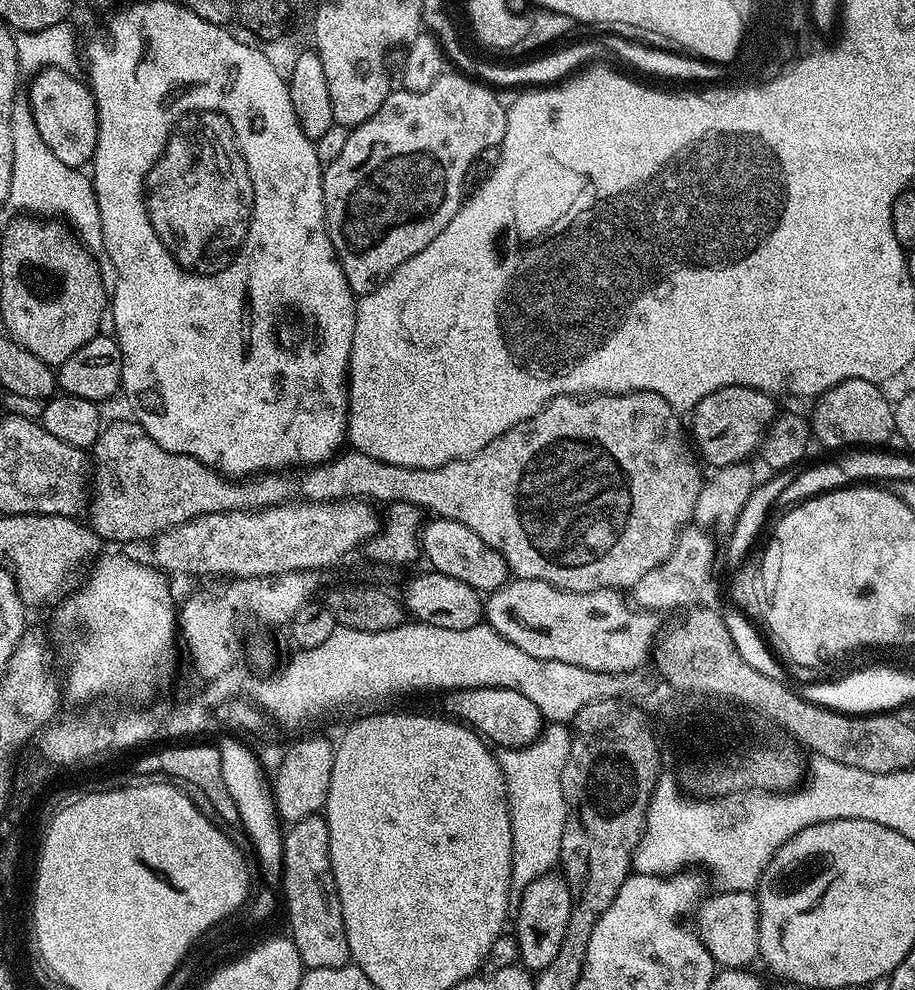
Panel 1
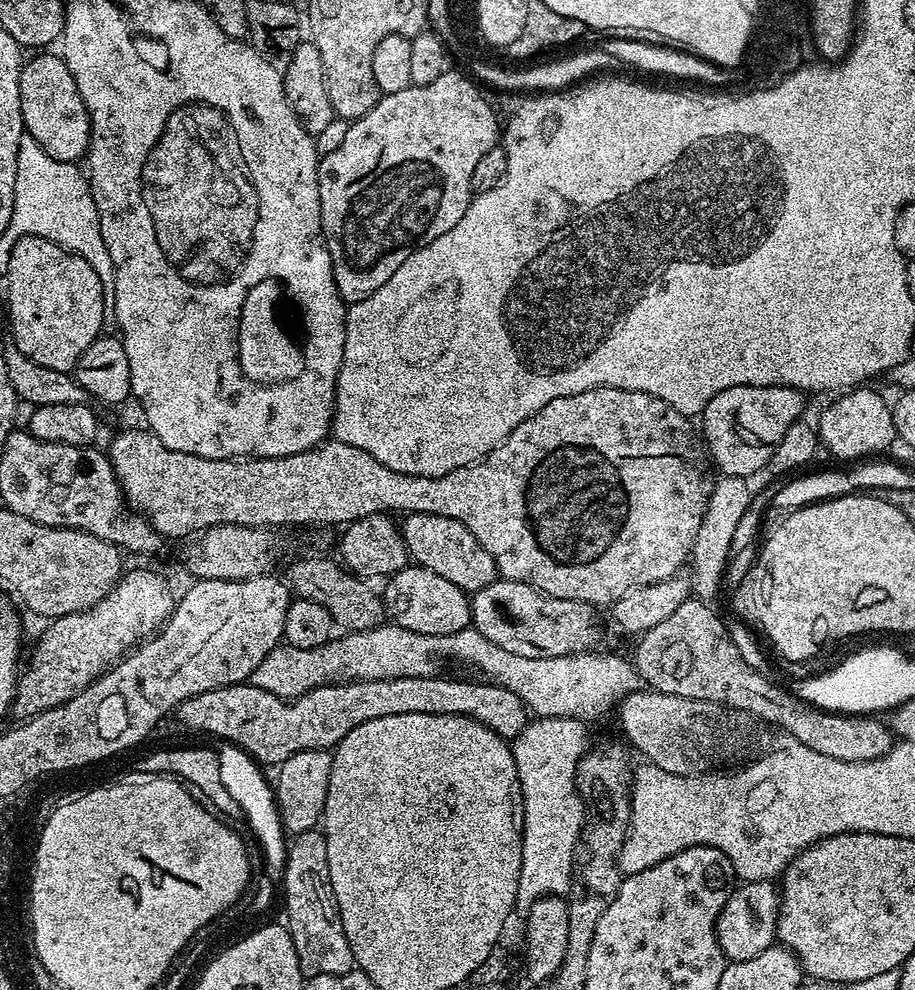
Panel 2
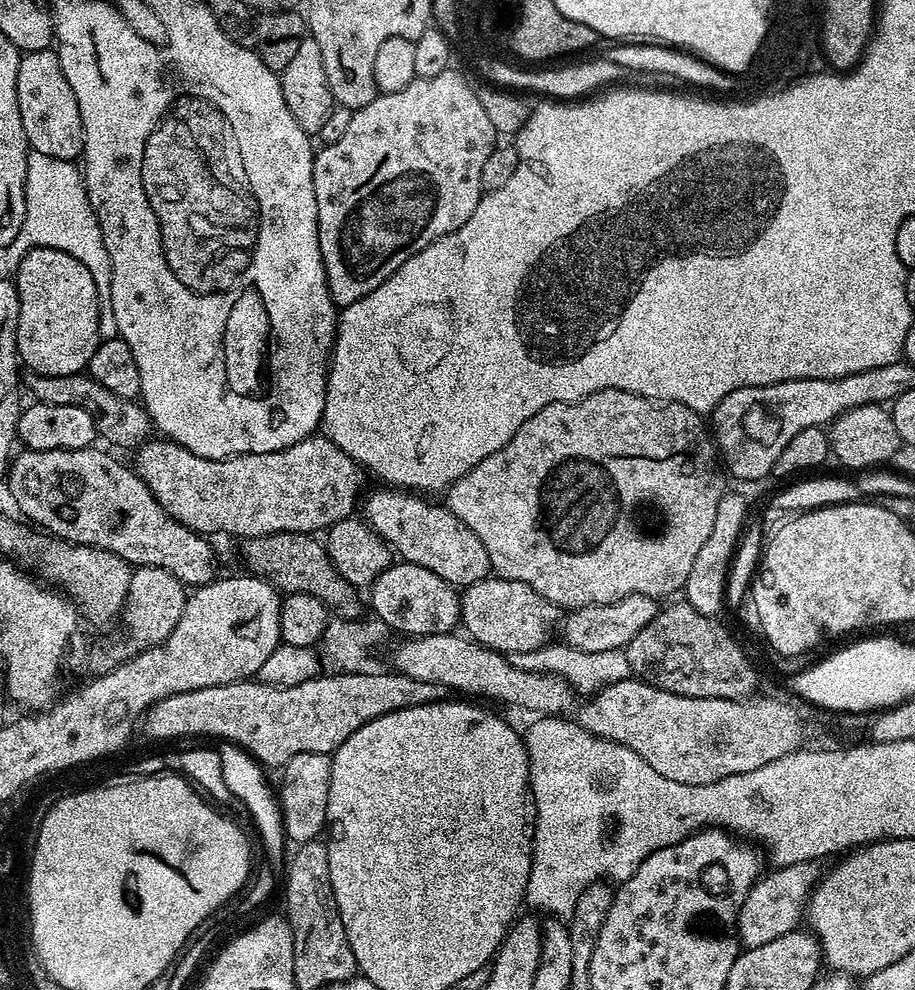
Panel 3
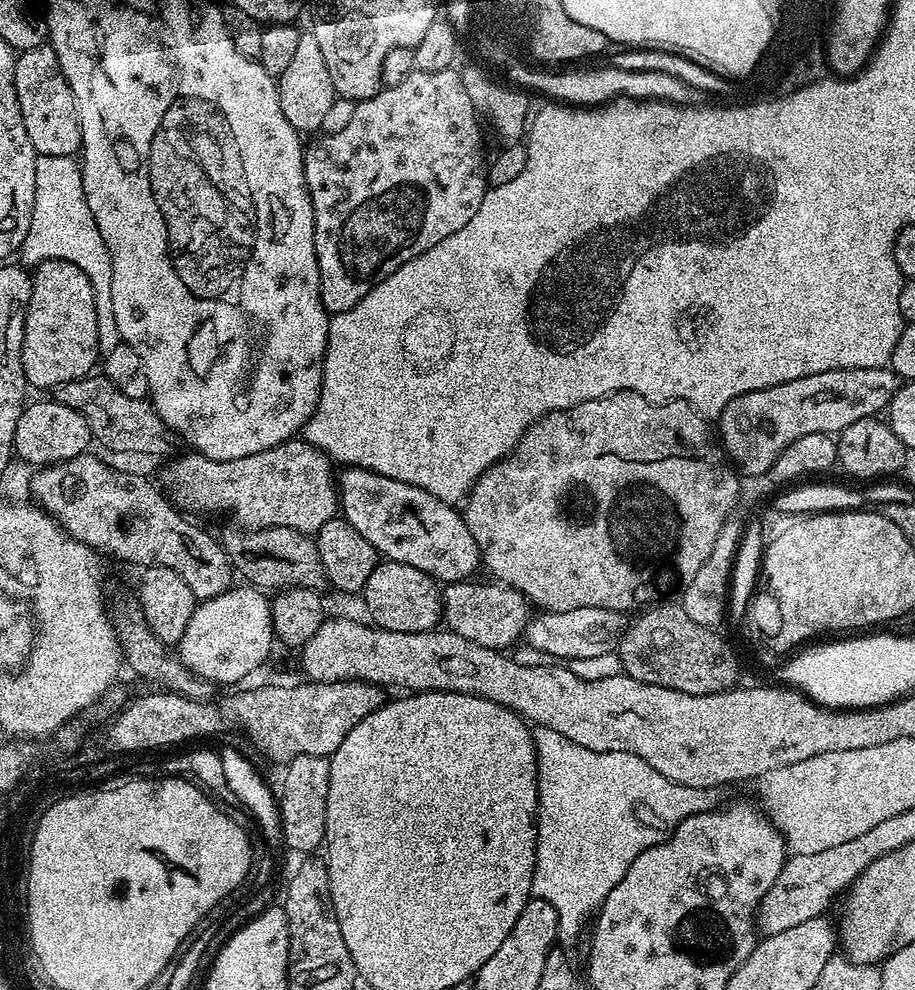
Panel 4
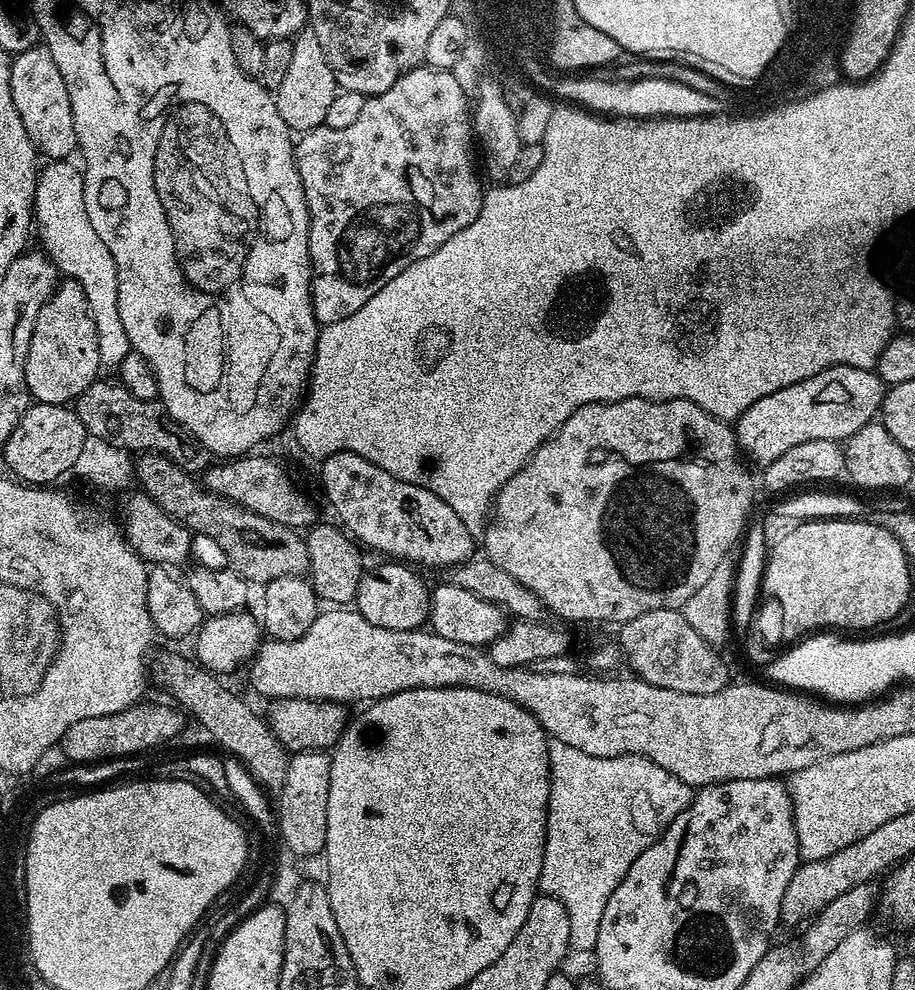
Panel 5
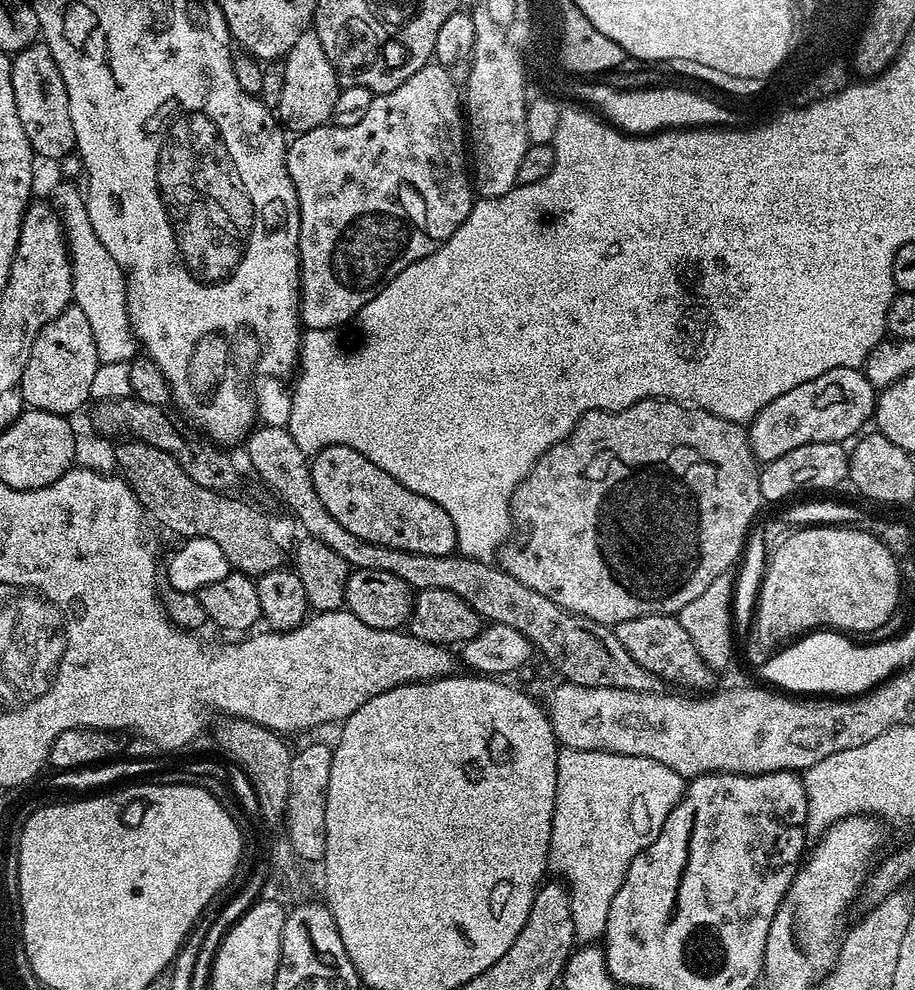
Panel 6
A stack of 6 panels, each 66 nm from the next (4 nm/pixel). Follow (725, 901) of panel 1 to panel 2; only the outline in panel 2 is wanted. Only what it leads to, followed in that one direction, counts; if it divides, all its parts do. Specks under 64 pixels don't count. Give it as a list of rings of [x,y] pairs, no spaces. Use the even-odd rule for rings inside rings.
[[[772,880],[744,882],[733,891],[716,919],[716,937],[724,951],[725,961],[745,960],[762,954],[777,943],[776,923],[780,917],[780,893]]]

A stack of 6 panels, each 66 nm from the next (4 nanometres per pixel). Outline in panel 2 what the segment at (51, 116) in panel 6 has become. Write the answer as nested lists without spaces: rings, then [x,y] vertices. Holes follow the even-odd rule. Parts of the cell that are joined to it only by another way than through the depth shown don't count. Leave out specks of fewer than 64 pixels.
[[[44,50],[33,56],[36,56],[33,60],[25,59],[20,69],[20,109],[24,119],[25,133],[32,136],[34,142],[38,142],[38,146],[42,146],[42,150],[46,150],[46,154],[50,154],[50,158],[58,158],[62,162],[70,162],[71,164],[83,161],[88,155],[88,143],[92,140],[92,123],[90,122],[90,114],[86,110],[86,102],[82,102],[82,94],[78,94],[78,82],[74,82],[74,78],[66,66],[63,55],[56,53],[55,56],[52,50]]]

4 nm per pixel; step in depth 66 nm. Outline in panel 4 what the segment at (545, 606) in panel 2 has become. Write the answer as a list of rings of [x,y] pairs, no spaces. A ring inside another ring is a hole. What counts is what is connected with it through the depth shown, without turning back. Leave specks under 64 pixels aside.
[[[476,582],[443,585],[444,614],[442,620],[447,631],[458,634],[470,642],[478,642],[478,646],[501,650],[508,650],[508,647],[511,649],[523,637],[528,625],[530,601],[521,592],[506,584],[499,582],[472,583]]]

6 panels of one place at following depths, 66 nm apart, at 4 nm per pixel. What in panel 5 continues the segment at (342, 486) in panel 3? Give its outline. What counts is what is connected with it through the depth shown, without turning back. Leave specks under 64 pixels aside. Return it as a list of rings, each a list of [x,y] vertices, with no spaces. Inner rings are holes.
[[[245,454],[227,462],[216,462],[203,473],[202,484],[209,492],[224,496],[243,508],[248,508],[267,520],[278,522],[287,528],[307,530],[317,523],[316,508],[296,489],[288,472],[276,460],[268,456]]]

